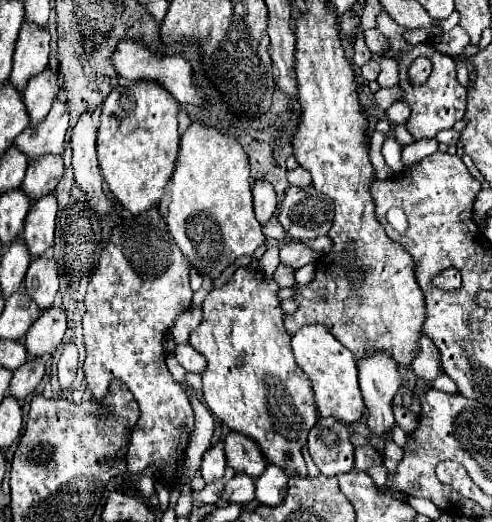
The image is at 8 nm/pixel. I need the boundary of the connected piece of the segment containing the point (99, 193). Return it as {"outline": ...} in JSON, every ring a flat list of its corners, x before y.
{"outline":[[91,111,83,113,83,117,73,127,73,135,71,135,75,183,85,193,87,205,99,217,105,217,111,213,111,201,105,197,103,191,103,177,95,155,95,137,97,137,97,129]]}

